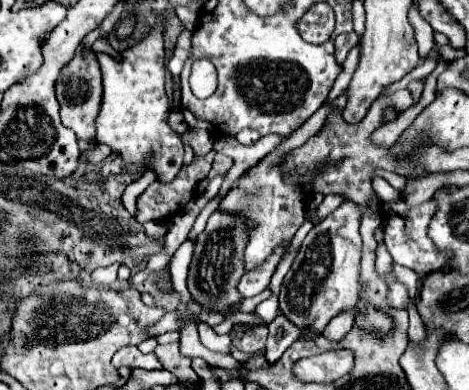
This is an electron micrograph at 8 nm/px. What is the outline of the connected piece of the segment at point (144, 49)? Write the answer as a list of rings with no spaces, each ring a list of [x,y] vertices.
[[[163,25],[153,27],[143,41],[121,51],[121,59],[107,53],[95,53],[103,73],[103,97],[95,133],[97,143],[107,145],[125,163],[139,163],[145,171],[151,169],[157,175],[157,181],[169,183],[183,165],[183,143],[167,121],[171,107],[165,91],[167,67],[161,31]]]

